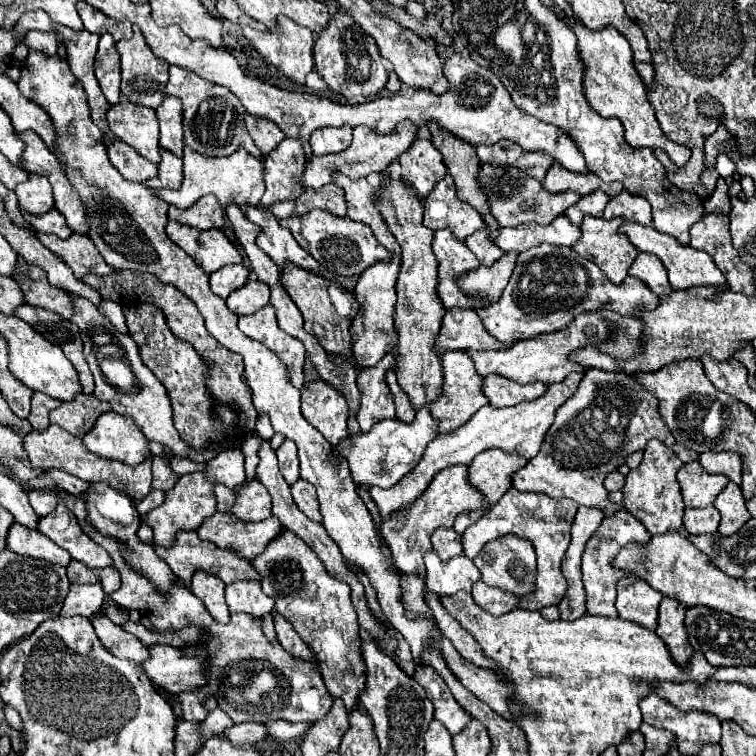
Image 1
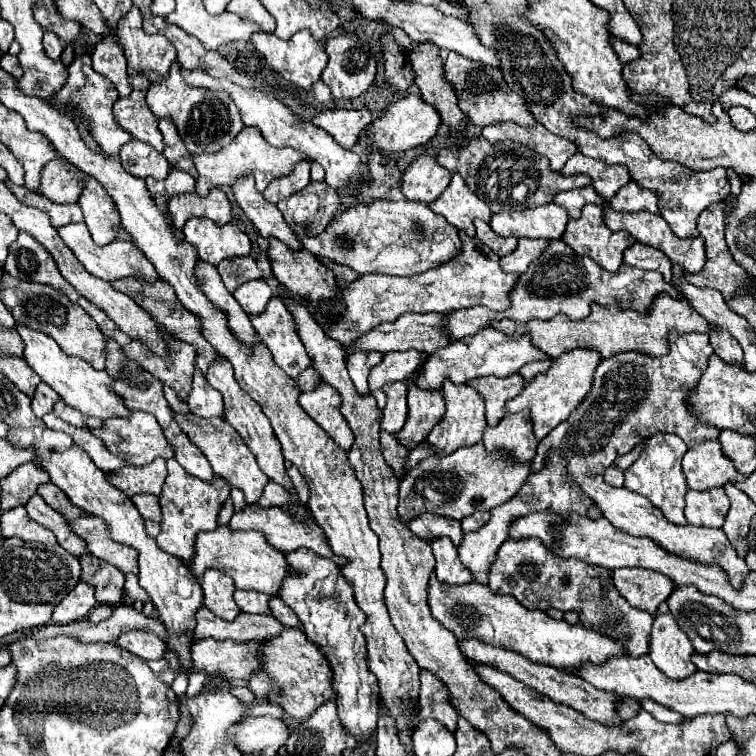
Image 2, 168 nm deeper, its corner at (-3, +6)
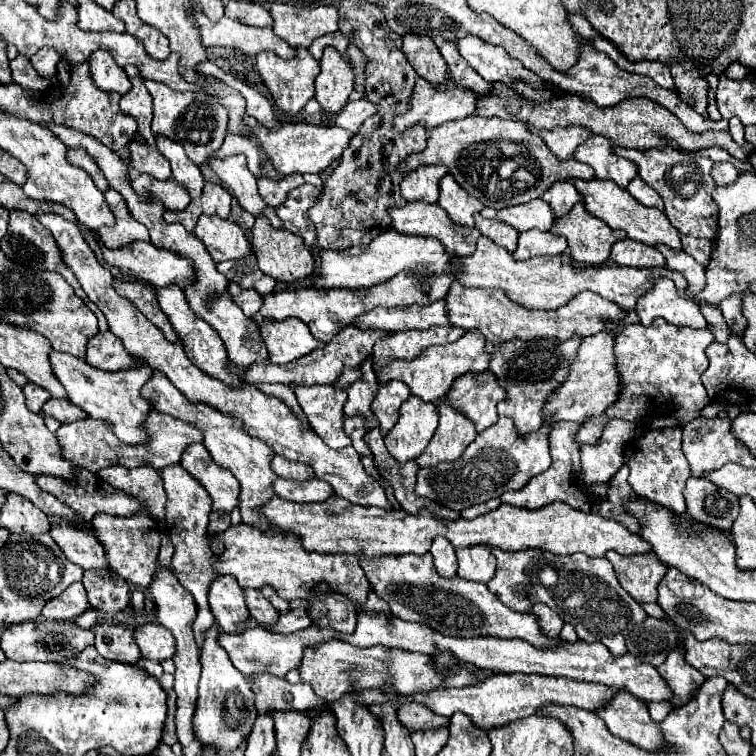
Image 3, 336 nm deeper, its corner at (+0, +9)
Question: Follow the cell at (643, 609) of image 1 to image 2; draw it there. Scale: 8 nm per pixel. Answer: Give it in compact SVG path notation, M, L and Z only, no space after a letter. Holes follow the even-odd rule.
M638 567L612 571L612 583L632 607L644 609L652 615L674 589L670 577L648 569L638 569Z

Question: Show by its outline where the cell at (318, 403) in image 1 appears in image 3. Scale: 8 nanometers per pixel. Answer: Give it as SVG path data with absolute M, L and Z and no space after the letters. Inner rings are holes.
M297 386L293 388L297 402L309 422L309 426L327 442L331 448L345 448L351 438L343 430L343 406L347 394L327 386Z

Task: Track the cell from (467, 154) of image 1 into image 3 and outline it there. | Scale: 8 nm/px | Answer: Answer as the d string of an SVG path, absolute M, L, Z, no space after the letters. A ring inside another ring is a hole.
M403 36L403 54L407 56L409 64L415 68L419 76L425 76L429 82L445 82L449 78L449 70L441 52L437 50L435 42L429 36Z

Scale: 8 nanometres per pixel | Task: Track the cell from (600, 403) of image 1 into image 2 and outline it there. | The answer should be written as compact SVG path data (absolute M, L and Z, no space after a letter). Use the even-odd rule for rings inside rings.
M670 333L670 351L662 357L644 357L642 353L618 353L612 359L602 359L600 365L596 367L594 373L594 383L590 393L584 397L584 401L570 413L570 417L566 421L562 421L554 431L548 433L548 437L544 437L544 441L538 443L536 449L536 457L532 459L532 473L542 471L546 465L546 459L550 455L550 451L558 451L564 459L566 459L566 473L568 479L584 493L588 495L596 507L602 511L602 515L620 529L626 529L632 535L640 535L640 537L650 537L654 541L658 541L666 551L676 553L680 557L688 557L694 559L698 563L716 563L722 565L722 569L728 573L728 579L732 581L732 585L740 587L744 573L748 573L748 567L744 565L744 559L738 557L736 549L732 547L732 543L726 539L722 529L708 529L708 527L694 527L694 525L672 525L668 521L664 521L664 515L660 513L660 509L652 507L650 501L638 493L632 493L628 489L616 489L612 485L608 485L604 481L604 471L614 463L616 457L626 455L628 451L634 449L634 445L644 443L648 437L652 437L654 433L674 433L678 437L684 439L684 443L692 449L694 445L700 445L704 441L712 441L718 439L720 431L716 427L710 425L696 425L694 417L690 417L688 409L686 409L686 397L688 391L696 385L696 381L700 379L700 373L706 369L706 361L712 355L712 347L708 343L708 335L706 333Z

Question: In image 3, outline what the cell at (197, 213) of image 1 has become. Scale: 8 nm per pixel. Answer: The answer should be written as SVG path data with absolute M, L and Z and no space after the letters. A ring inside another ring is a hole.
M207 182L201 198L191 200L191 204L181 212L167 210L163 214L163 220L169 224L183 224L187 232L193 232L201 214L217 214L219 218L227 218L229 208L231 208L231 194L223 186Z

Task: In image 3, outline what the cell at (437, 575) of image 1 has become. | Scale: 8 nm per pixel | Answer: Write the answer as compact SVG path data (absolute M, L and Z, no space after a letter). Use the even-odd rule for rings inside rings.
M437 536L437 538L433 540L431 554L433 554L433 560L435 560L435 568L437 568L437 572L439 572L441 576L451 578L451 576L457 574L455 548L451 546L451 542L447 542L447 538Z

